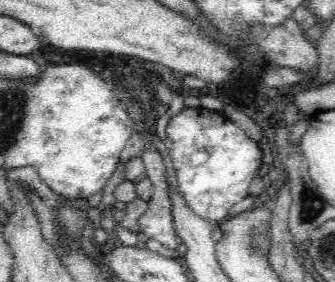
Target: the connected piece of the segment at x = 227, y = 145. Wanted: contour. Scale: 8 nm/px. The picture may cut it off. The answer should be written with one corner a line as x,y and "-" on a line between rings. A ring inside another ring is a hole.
184,107
176,115
169,117
164,144
175,169
177,190
199,217
212,221
216,225
231,216
229,211
235,203
239,203
250,195
249,187
261,167
262,150
259,143
247,136
241,128
225,116
223,111

